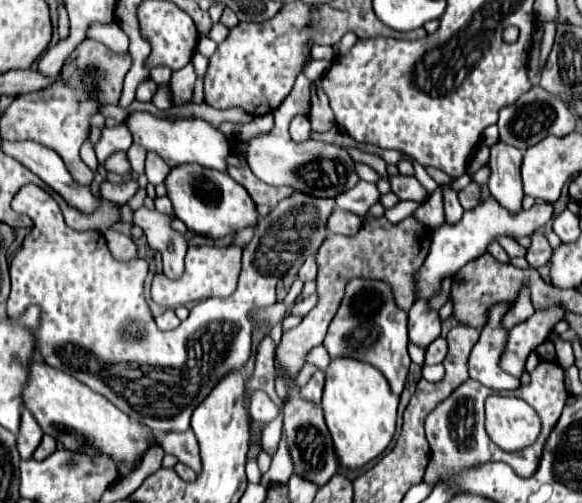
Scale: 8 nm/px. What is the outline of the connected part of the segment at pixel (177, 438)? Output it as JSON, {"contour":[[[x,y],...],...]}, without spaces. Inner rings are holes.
{"contour":[[[190,429],[184,433],[166,433],[158,441],[164,447],[164,451],[170,455],[176,455],[180,463],[188,465],[196,473],[202,469],[200,455],[198,455],[198,441]]]}

